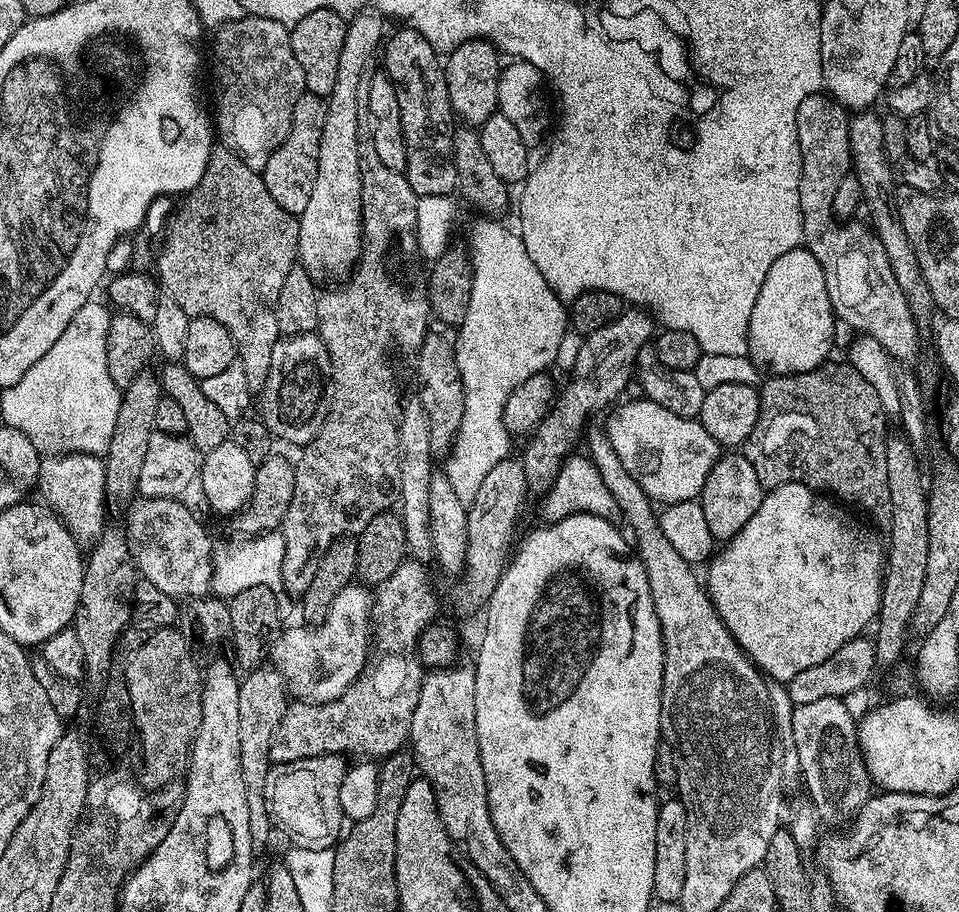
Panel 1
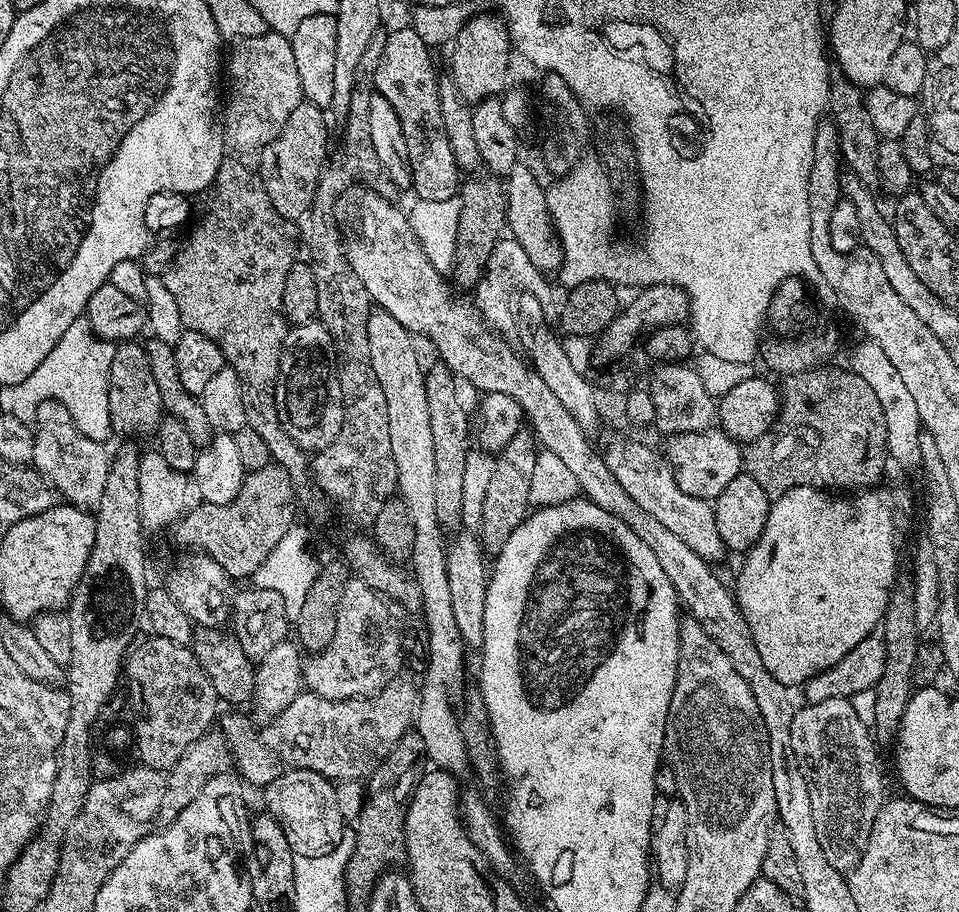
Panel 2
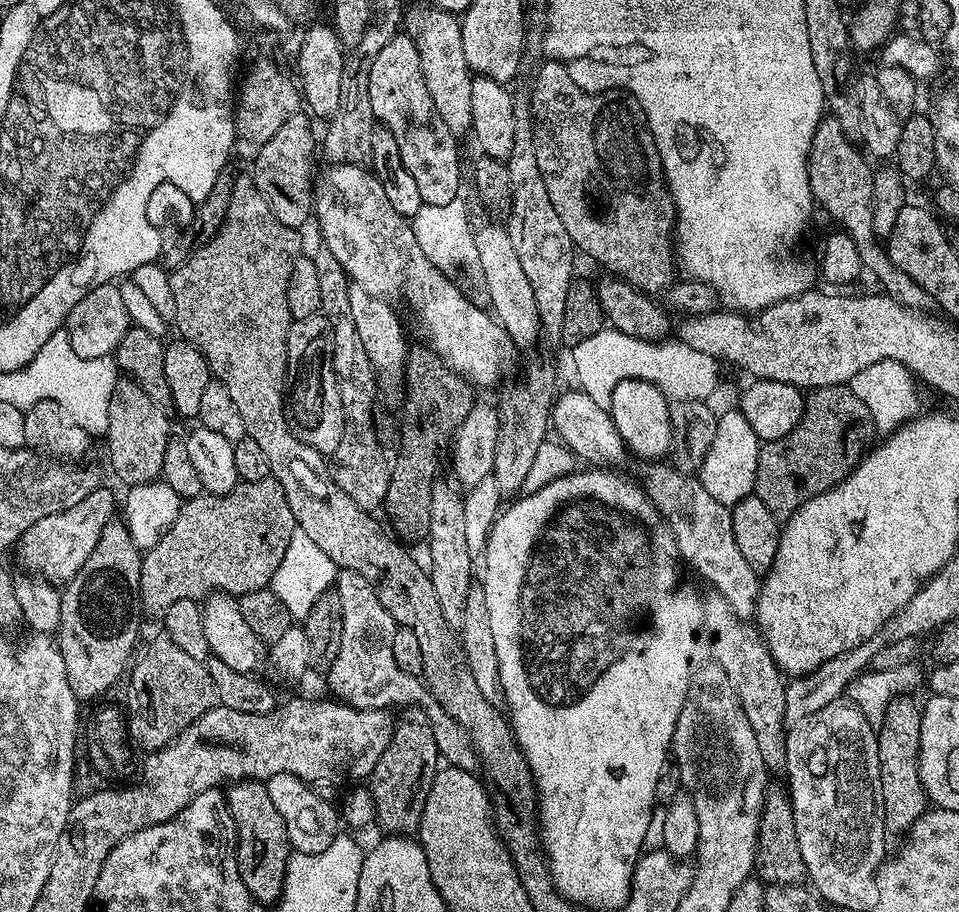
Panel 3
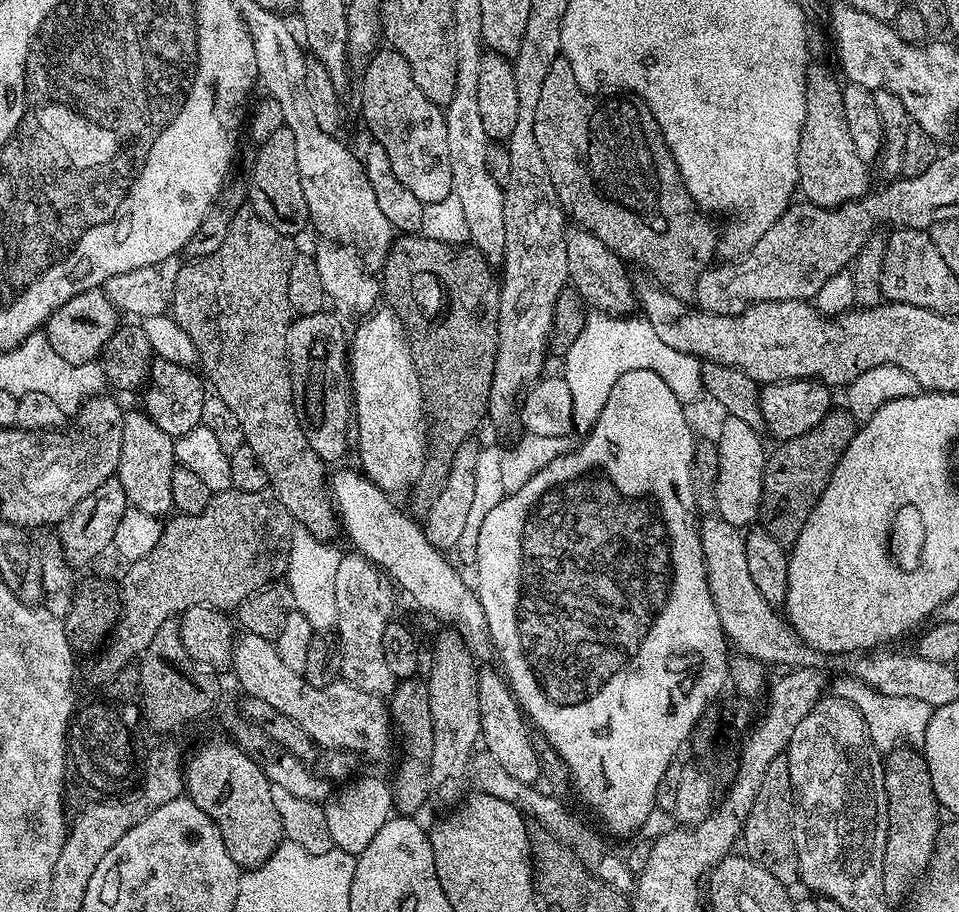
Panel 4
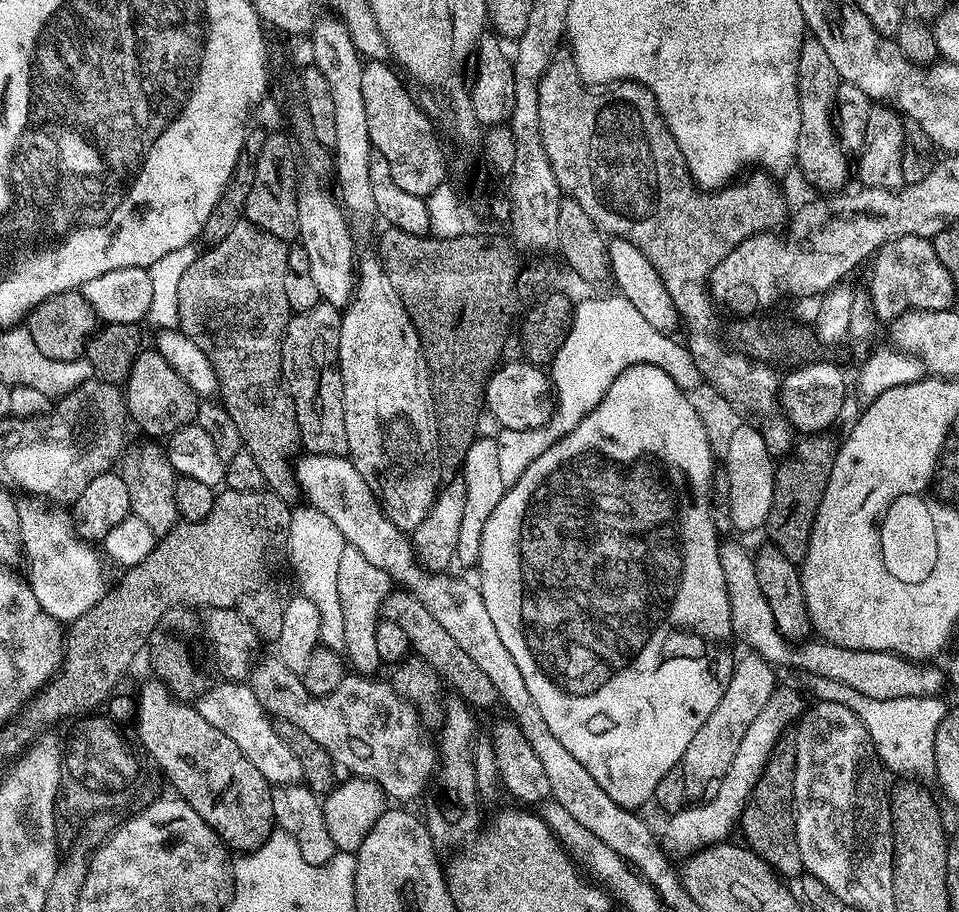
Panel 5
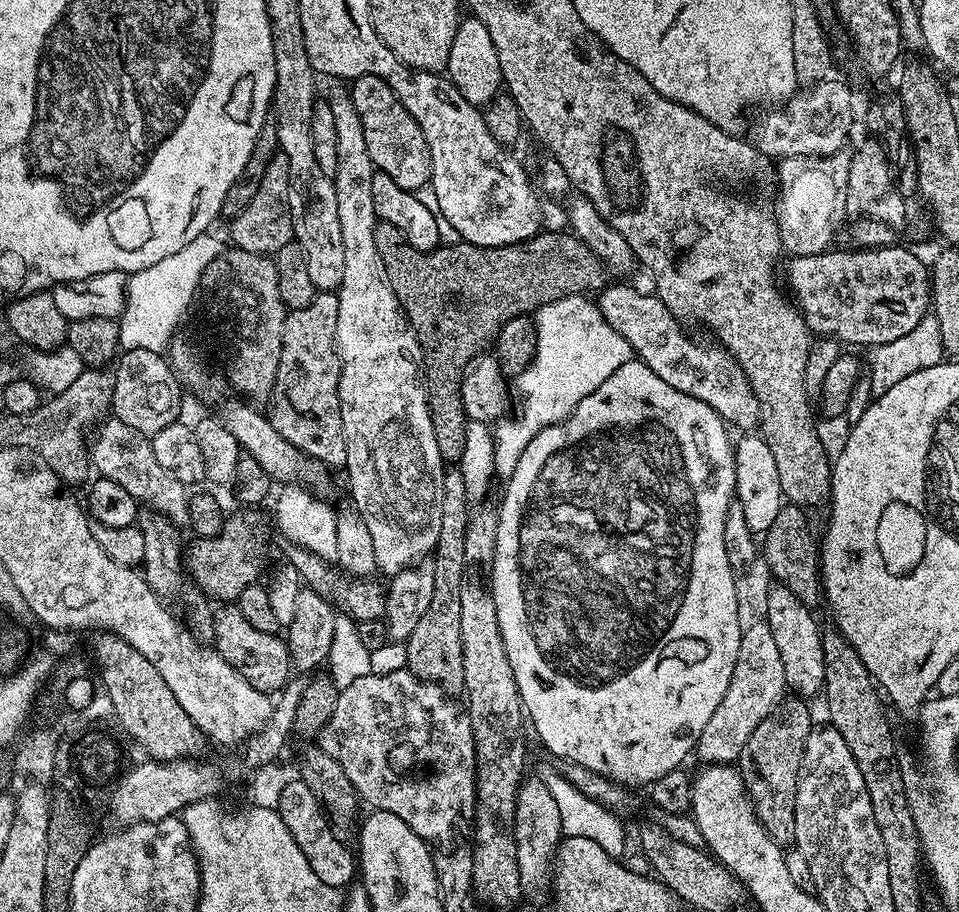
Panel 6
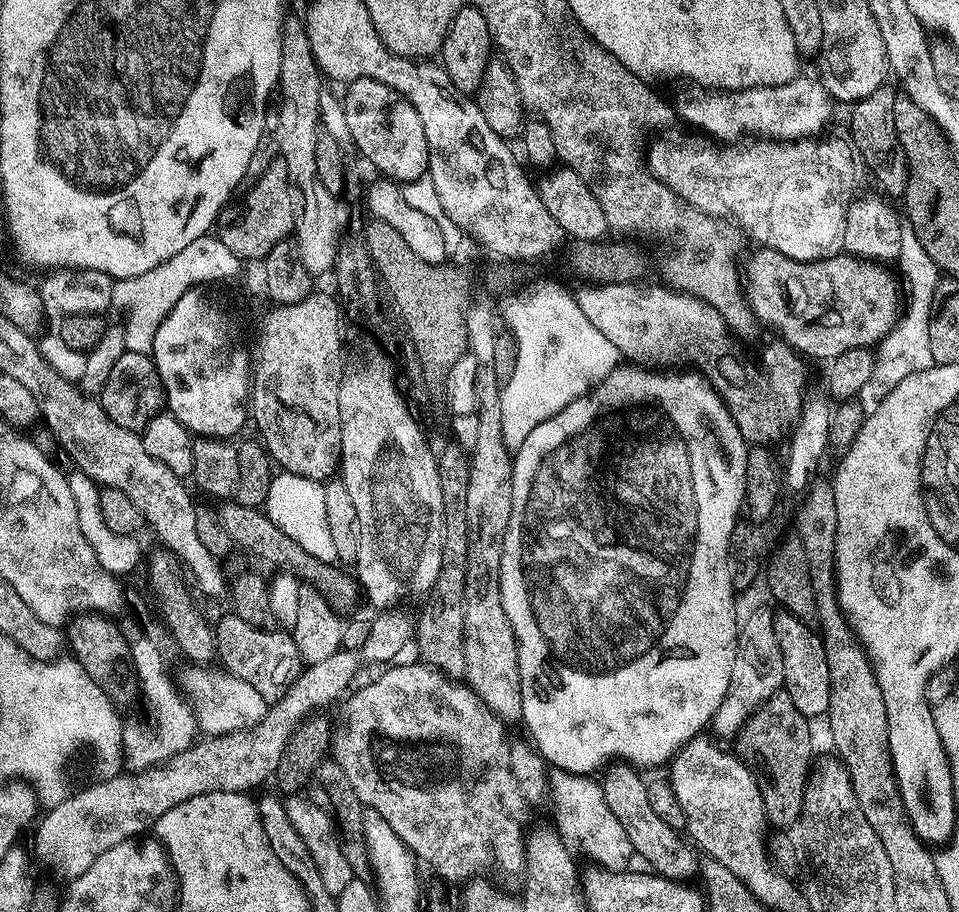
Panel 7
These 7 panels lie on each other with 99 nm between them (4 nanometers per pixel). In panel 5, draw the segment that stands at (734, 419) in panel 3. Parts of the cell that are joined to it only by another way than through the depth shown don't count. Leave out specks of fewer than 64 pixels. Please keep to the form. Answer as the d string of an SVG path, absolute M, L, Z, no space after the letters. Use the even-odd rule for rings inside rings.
M743 423L731 437L730 450L722 461L722 467L728 471L728 512L732 515L732 524L737 533L758 530L768 523L770 506L774 502L777 465L766 450L766 441L754 426Z

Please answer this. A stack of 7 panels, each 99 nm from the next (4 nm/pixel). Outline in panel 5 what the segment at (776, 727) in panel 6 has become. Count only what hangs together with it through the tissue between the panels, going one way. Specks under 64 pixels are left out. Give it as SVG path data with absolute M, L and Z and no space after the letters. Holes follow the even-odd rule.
M792 738L777 740L758 782L754 786L739 825L744 826L743 839L761 860L781 877L799 877L804 872L802 854L798 854L796 814L794 811L794 770L796 742ZM748 839L748 840L747 840ZM781 872L781 873L780 873ZM784 875L784 876L783 876Z

